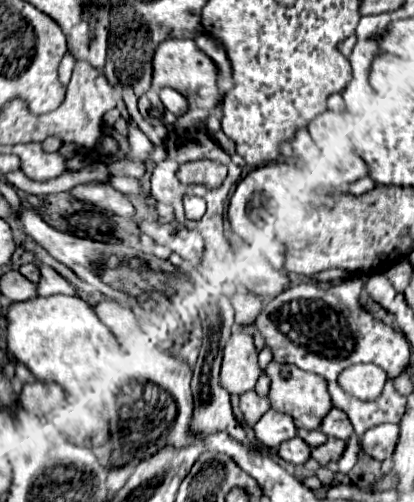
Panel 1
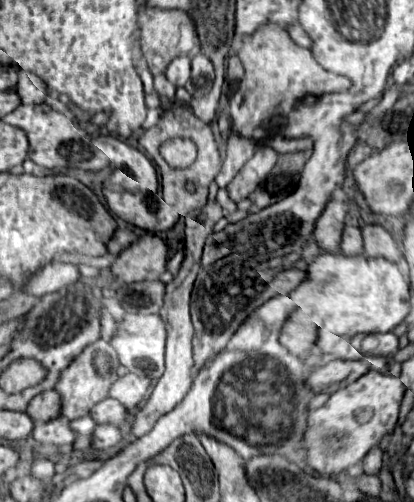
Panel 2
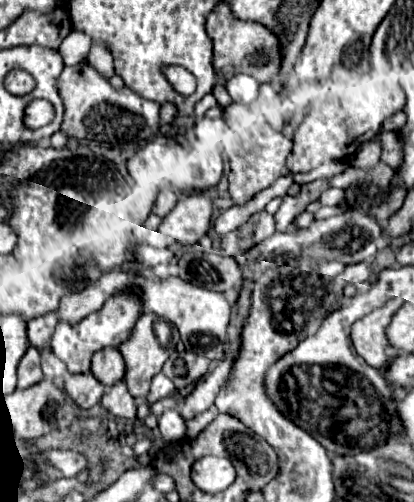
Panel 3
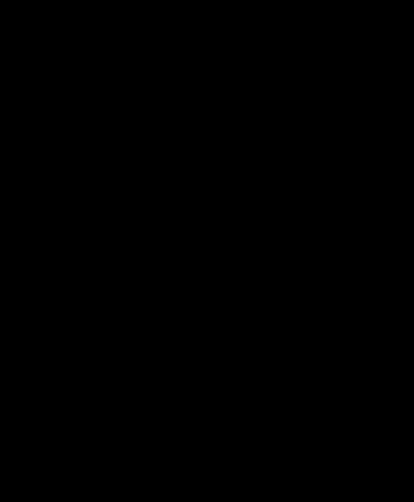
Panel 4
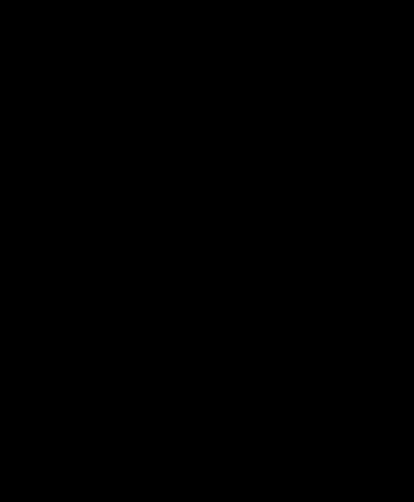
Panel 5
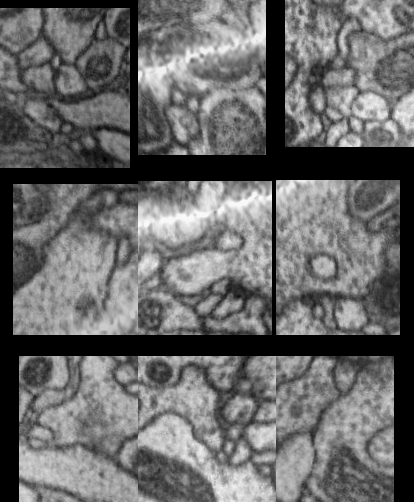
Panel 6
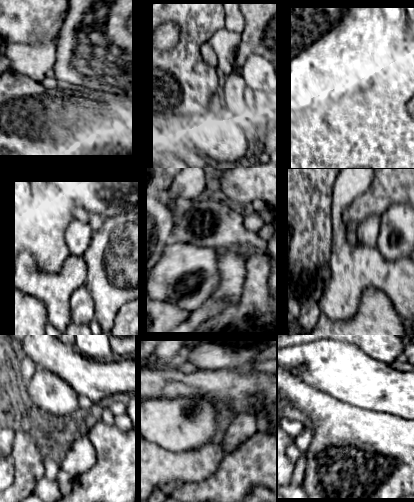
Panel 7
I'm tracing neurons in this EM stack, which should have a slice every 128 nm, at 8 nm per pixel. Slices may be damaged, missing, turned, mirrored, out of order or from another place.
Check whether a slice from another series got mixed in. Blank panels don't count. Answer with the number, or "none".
none

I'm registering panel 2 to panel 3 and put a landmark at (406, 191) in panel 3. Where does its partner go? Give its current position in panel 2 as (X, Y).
(335, 173)

